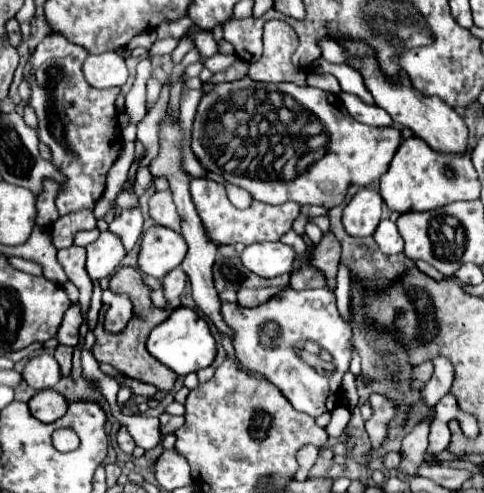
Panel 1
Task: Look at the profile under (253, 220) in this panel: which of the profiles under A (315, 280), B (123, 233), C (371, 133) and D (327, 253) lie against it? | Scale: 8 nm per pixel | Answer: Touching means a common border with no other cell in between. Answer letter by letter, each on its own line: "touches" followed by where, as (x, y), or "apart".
A: apart
B: apart
C: touches (279, 203)
D: apart

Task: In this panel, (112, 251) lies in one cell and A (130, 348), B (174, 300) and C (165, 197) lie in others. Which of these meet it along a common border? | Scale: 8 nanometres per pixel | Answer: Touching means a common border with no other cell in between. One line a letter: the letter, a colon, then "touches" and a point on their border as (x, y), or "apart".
A: touches (114, 272)
B: apart
C: apart

